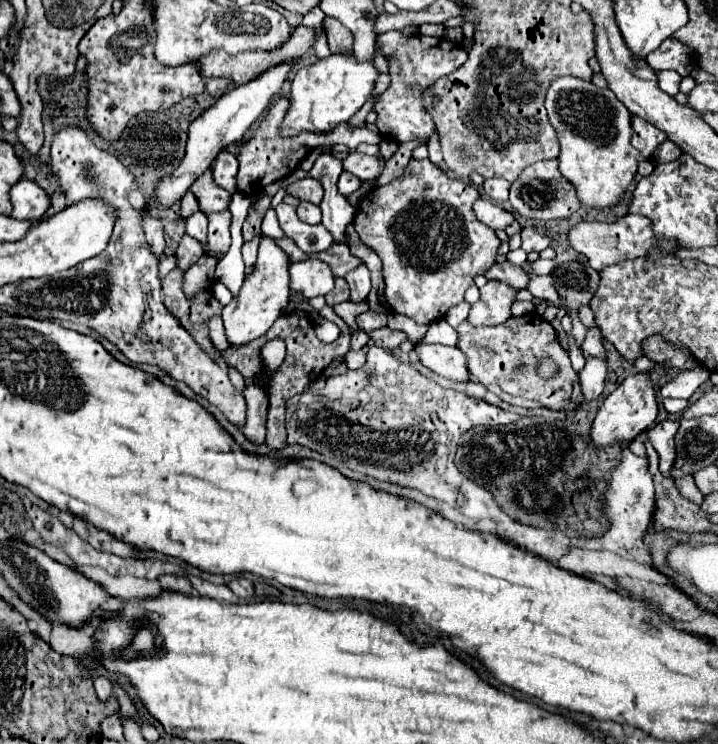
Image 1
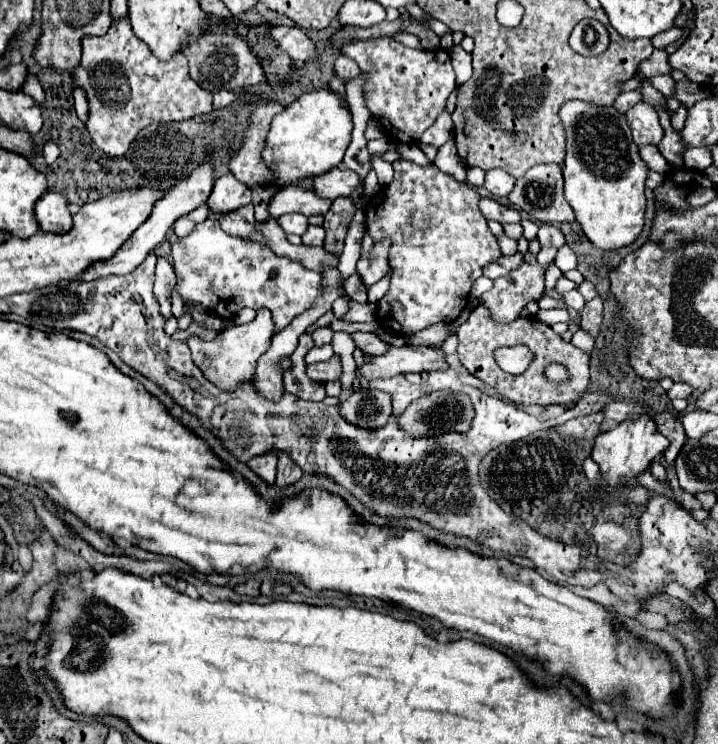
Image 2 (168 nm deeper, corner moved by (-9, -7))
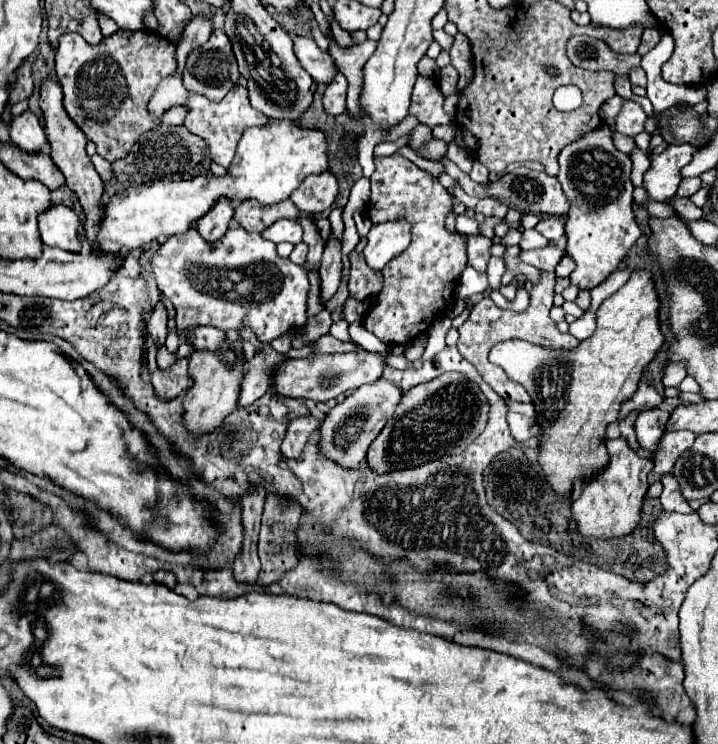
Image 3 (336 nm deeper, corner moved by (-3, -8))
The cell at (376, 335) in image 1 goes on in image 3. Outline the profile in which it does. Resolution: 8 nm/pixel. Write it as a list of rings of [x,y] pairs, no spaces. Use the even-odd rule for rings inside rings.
[[[324,334],[320,336],[314,346],[312,346],[314,352],[320,352],[320,354],[336,354],[336,352],[356,352],[358,346],[356,344],[350,344],[350,342],[340,342],[336,340],[334,336],[330,334]]]

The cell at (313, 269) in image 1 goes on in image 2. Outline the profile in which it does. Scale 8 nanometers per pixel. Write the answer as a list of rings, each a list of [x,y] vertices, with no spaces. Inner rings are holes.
[[[214,217],[196,225],[194,231],[172,245],[172,265],[178,277],[178,293],[186,303],[204,307],[218,317],[230,319],[242,307],[268,307],[274,315],[276,331],[284,329],[296,315],[304,313],[320,291],[324,291],[316,271],[302,267],[298,261],[278,257],[270,249],[252,241],[242,241],[224,233]]]

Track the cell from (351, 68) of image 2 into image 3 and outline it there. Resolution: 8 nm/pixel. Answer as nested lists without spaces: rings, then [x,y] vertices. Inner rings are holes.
[[[340,72],[334,82],[326,88],[324,92],[324,112],[332,114],[332,116],[340,116],[346,112],[346,78]]]

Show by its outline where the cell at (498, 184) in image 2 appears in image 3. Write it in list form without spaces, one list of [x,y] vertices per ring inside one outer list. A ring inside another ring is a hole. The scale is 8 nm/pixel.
[[[474,160],[474,166],[472,166],[472,172],[470,172],[470,178],[474,182],[480,182],[480,184],[486,184],[488,182],[488,168],[484,164],[480,164],[478,160]]]

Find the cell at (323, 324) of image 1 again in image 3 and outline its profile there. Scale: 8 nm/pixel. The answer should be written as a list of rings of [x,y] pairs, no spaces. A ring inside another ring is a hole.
[[[240,330],[240,334],[250,340],[256,346],[262,346],[264,352],[258,352],[250,364],[248,364],[248,372],[240,384],[240,396],[238,396],[238,406],[240,408],[248,408],[254,400],[258,400],[262,394],[270,392],[270,376],[272,370],[282,364],[286,358],[278,352],[274,352],[274,348],[270,344],[262,344],[260,340],[256,340],[256,336],[250,334],[250,330]]]

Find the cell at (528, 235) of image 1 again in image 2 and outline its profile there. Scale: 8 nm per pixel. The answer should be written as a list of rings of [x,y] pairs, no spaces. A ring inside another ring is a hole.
[[[540,225],[540,231],[538,231],[538,241],[542,247],[564,247],[564,235],[558,227],[554,225]]]

